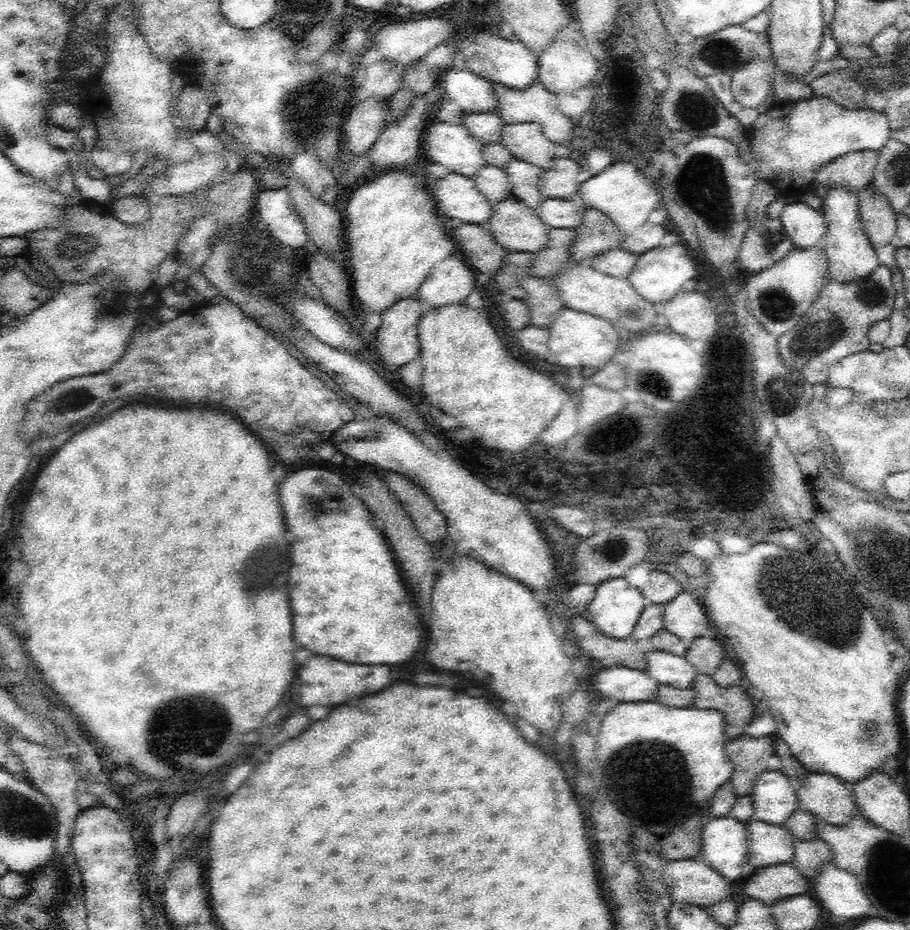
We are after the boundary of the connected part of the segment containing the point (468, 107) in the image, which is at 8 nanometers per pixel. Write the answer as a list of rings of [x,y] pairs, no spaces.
[[[456,64],[454,68],[448,68],[448,72],[444,74],[444,78],[440,78],[440,88],[444,90],[442,94],[442,104],[450,102],[450,104],[458,104],[462,108],[464,114],[480,114],[480,112],[496,112],[498,110],[498,98],[496,98],[496,84],[476,76],[474,72],[464,70],[460,64]]]

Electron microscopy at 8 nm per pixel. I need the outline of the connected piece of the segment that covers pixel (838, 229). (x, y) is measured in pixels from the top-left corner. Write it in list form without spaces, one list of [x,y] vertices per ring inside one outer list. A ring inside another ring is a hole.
[[[828,188],[828,196],[822,204],[822,216],[826,222],[826,244],[824,254],[828,260],[828,282],[860,282],[874,274],[876,268],[880,268],[876,248],[868,240],[862,228],[860,220],[860,206],[858,206],[858,194],[850,192],[848,188]]]

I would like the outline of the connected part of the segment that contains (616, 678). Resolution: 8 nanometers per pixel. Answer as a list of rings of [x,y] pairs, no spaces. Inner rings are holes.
[[[606,668],[596,674],[592,680],[596,690],[612,700],[618,702],[638,702],[638,700],[652,700],[658,694],[658,682],[648,676],[648,672],[638,672],[632,668]]]

